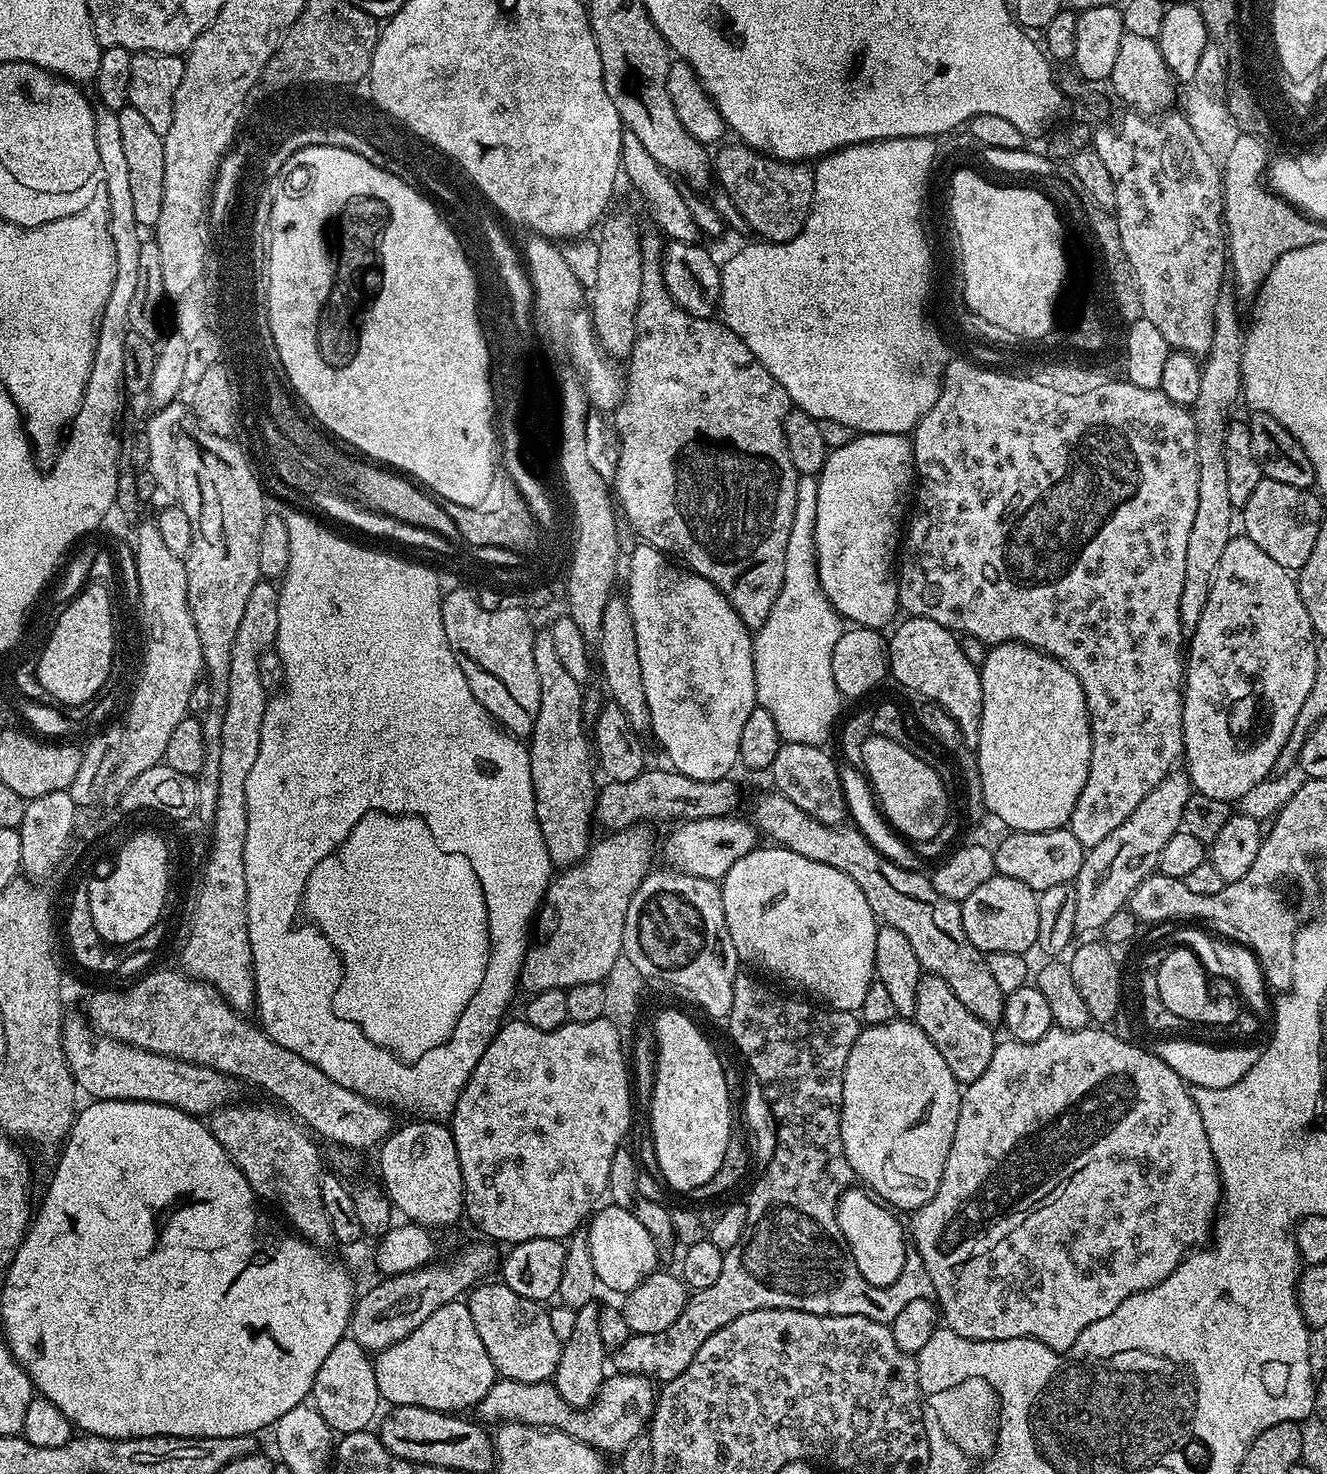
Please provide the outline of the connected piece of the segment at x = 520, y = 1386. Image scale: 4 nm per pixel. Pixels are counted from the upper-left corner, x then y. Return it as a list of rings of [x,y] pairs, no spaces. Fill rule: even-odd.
[[[612,1374],[605,1379],[604,1385],[600,1388],[594,1403],[589,1404],[583,1410],[571,1408],[558,1394],[555,1383],[545,1382],[542,1384],[527,1384],[526,1382],[514,1382],[503,1378],[497,1379],[489,1392],[483,1396],[480,1403],[476,1405],[475,1415],[481,1416],[481,1421],[489,1420],[492,1426],[501,1422],[515,1422],[518,1424],[532,1424],[535,1428],[559,1428],[560,1431],[570,1434],[576,1440],[584,1444],[590,1444],[601,1453],[608,1452],[623,1453],[632,1442],[639,1436],[645,1435],[649,1427],[652,1411],[656,1408],[658,1399],[657,1389],[653,1381],[646,1376],[625,1376],[623,1374]]]

